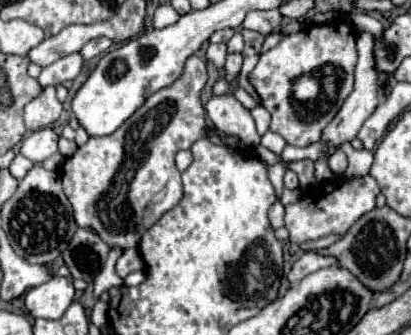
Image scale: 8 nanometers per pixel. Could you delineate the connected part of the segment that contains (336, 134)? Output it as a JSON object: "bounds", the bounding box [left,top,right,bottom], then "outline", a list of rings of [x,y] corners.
{"bounds":[314,33,380,183],"outline":[[[360,33],[358,35],[358,65],[356,65],[356,81],[354,81],[354,91],[348,95],[348,99],[344,101],[344,105],[340,107],[338,115],[326,125],[326,129],[322,131],[322,143],[326,145],[326,155],[320,157],[318,161],[314,161],[314,177],[320,177],[320,183],[326,181],[328,177],[334,179],[334,173],[328,167],[328,155],[332,155],[336,149],[340,149],[342,143],[352,141],[356,137],[356,133],[360,131],[362,123],[374,113],[376,105],[378,105],[378,97],[380,97],[380,81],[378,81],[378,71],[374,69],[374,57],[372,57],[372,45],[374,39],[370,33]]]}

